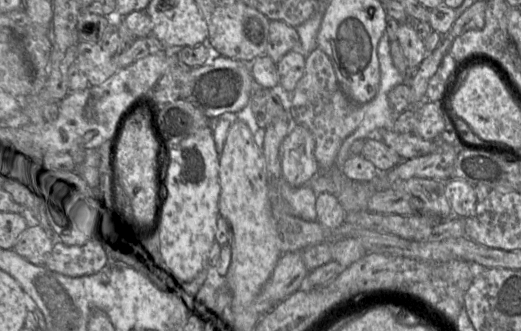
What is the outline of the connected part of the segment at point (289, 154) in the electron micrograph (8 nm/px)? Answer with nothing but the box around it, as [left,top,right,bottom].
[280,125,320,187]

